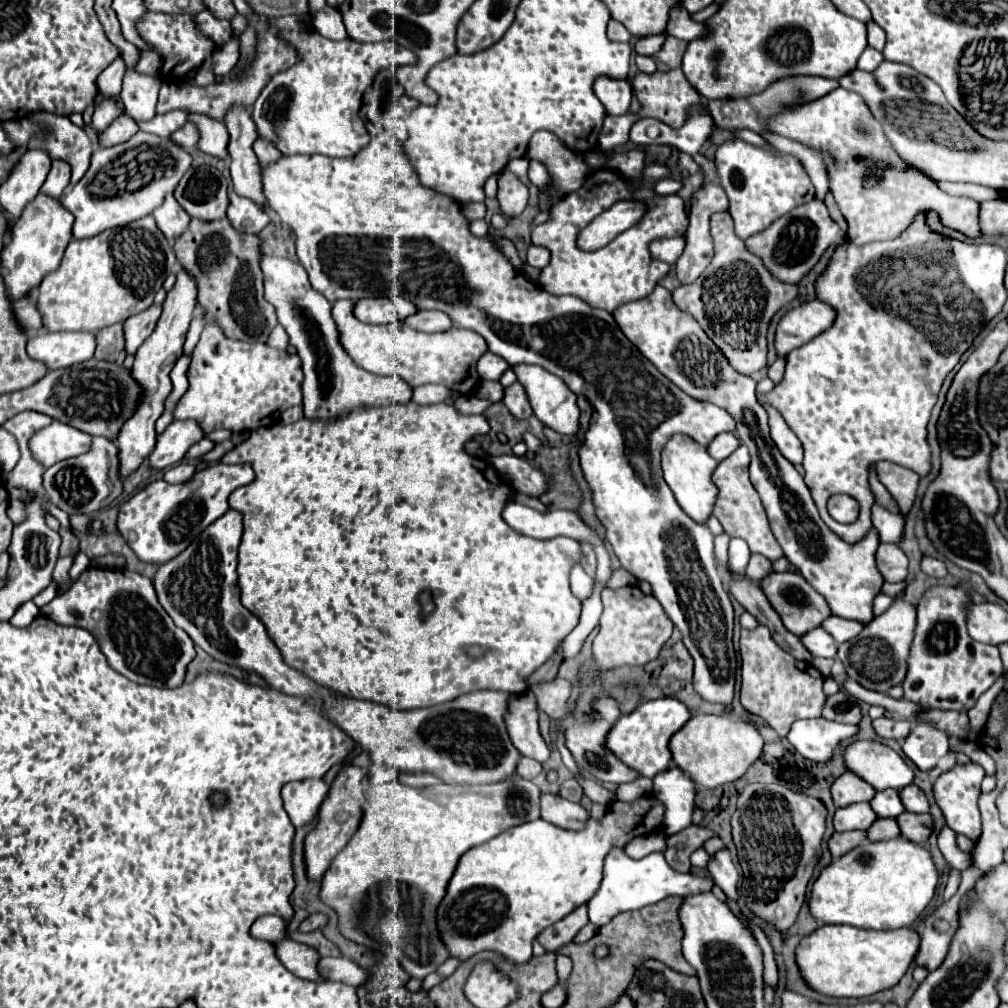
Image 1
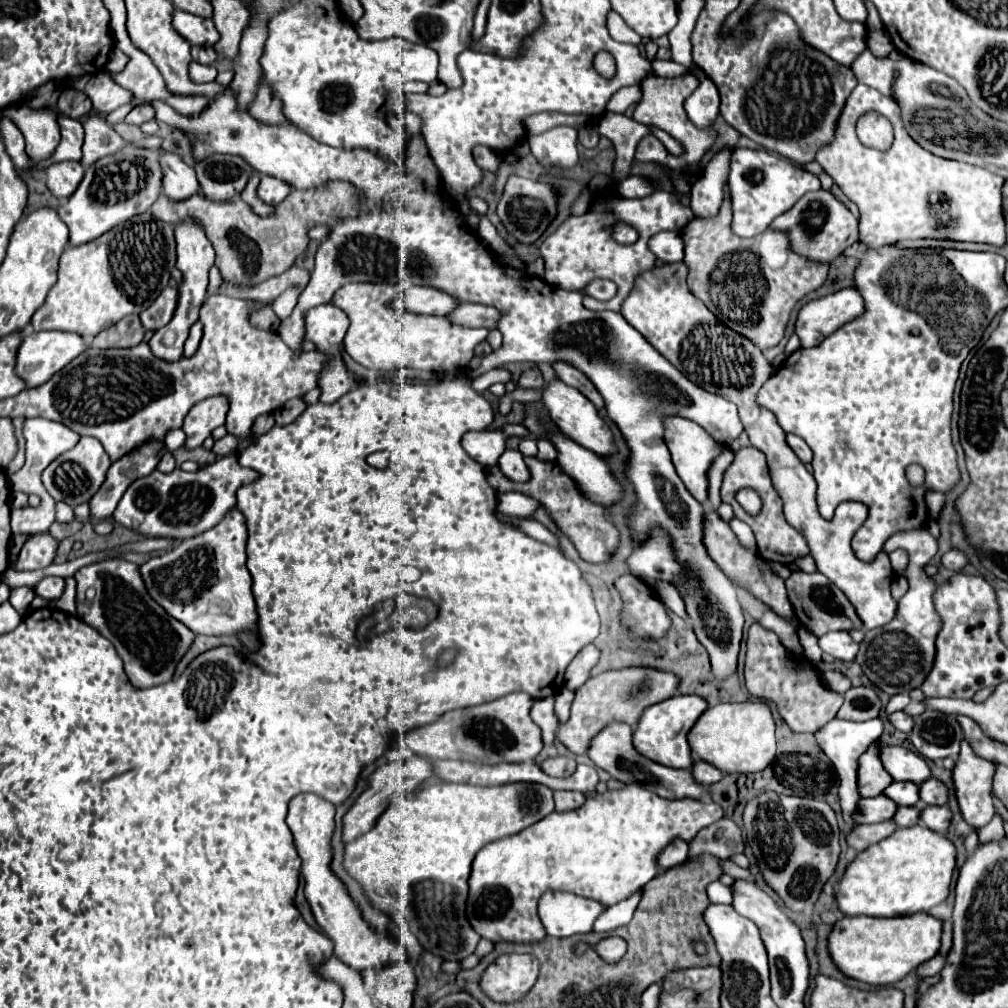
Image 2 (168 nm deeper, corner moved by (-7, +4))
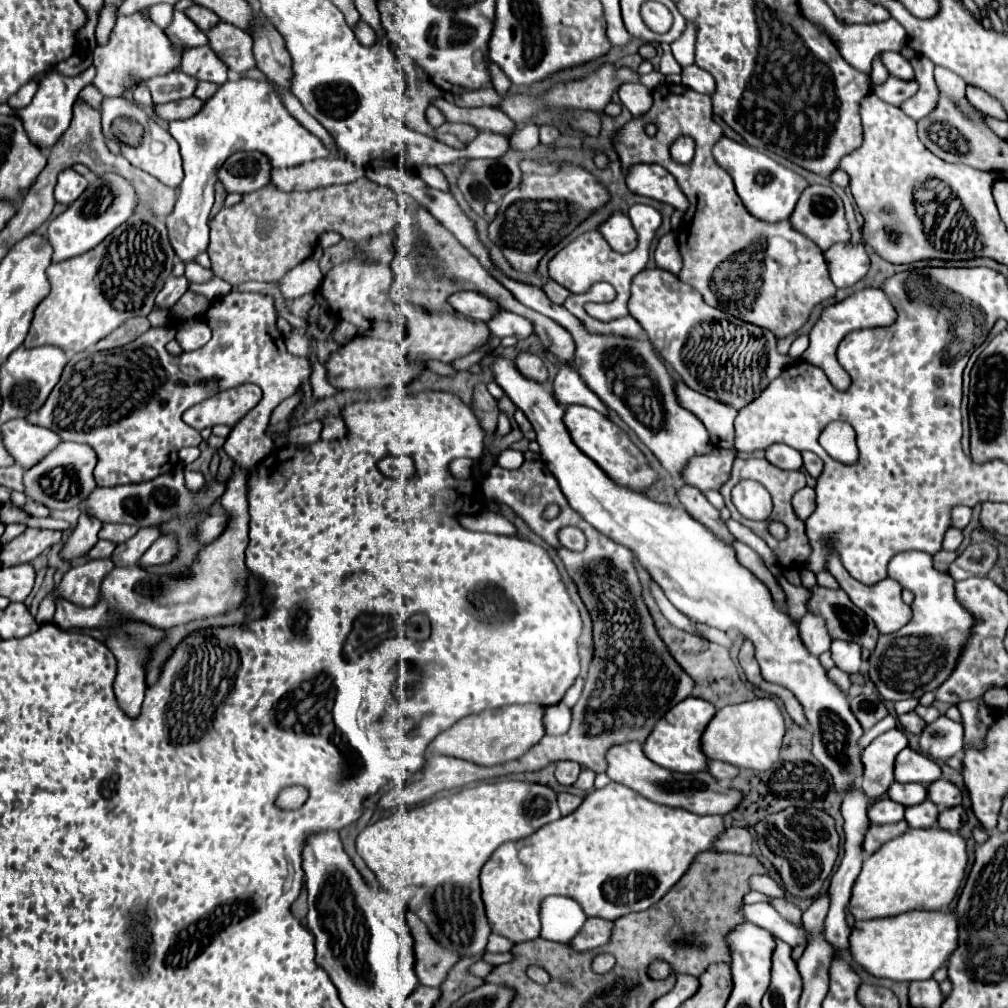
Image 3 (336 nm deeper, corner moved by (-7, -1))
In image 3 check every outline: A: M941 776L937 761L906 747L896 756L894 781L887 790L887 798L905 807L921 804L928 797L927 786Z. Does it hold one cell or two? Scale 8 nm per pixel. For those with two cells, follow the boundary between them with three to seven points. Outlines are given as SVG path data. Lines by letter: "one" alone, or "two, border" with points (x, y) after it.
A: two, border (894, 781), (902, 783), (919, 781), (926, 786)

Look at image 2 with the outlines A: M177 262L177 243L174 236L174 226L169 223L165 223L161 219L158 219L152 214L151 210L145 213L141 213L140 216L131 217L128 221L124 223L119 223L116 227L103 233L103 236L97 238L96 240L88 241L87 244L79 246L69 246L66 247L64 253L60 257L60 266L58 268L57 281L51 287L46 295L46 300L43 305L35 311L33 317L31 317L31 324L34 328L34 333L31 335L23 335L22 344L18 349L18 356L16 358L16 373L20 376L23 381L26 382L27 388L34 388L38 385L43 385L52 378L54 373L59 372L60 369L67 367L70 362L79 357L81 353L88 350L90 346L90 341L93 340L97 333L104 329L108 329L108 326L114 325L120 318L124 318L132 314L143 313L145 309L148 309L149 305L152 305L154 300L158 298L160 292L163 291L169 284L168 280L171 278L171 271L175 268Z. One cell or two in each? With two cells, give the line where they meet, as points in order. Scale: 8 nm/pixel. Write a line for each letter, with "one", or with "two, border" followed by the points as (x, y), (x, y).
A: two, border (34, 332), (45, 329), (73, 331), (81, 334), (88, 342)

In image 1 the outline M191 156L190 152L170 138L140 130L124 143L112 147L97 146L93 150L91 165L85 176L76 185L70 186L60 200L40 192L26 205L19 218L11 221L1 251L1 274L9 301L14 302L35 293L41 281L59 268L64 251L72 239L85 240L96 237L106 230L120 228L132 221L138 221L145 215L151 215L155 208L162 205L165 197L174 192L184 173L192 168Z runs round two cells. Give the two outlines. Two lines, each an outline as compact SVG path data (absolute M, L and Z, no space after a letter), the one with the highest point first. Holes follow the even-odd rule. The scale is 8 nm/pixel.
M140 131L133 135L128 141L112 147L97 146L93 150L91 165L85 176L76 185L70 186L69 190L60 197L61 205L73 214L74 223L72 227L72 239L85 240L96 237L106 230L120 228L132 221L138 221L151 215L155 208L162 205L165 197L174 192L179 180L184 173L192 168L192 155L170 138L163 138L149 132Z
M41 192L26 205L19 218L11 221L1 251L2 280L10 302L35 293L41 281L59 268L64 251L73 237L73 223L73 214L61 205L60 200Z

